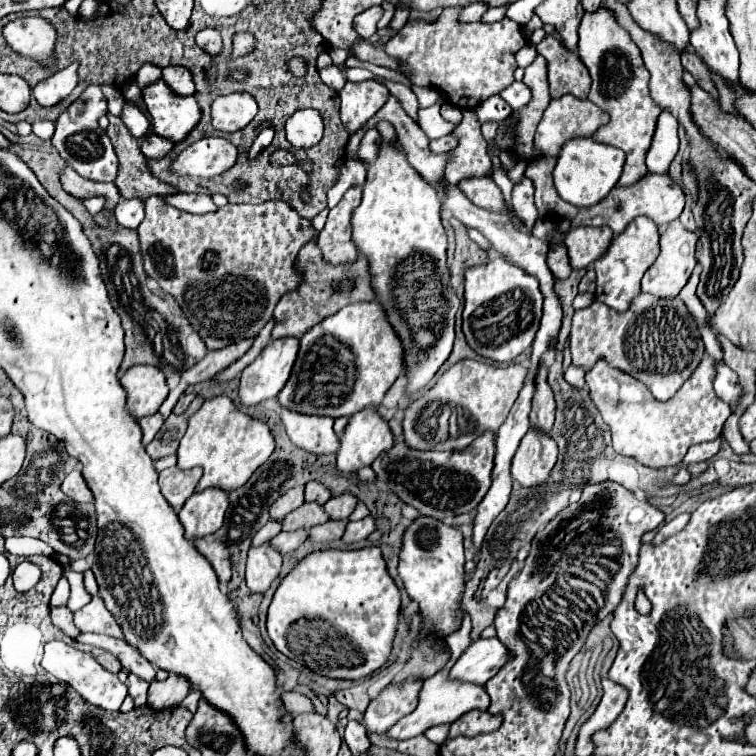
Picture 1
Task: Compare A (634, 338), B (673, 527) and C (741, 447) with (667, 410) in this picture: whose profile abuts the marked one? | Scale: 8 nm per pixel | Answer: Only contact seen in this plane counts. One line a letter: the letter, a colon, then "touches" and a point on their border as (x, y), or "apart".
A: touches (643, 382)
B: apart
C: touches (723, 425)

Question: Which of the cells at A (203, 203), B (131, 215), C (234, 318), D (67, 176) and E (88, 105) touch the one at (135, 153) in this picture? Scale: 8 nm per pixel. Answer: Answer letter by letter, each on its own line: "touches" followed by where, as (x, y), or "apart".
A: touches (172, 194)
B: touches (134, 198)
C: touches (153, 197)
D: touches (116, 188)
E: touches (114, 152)

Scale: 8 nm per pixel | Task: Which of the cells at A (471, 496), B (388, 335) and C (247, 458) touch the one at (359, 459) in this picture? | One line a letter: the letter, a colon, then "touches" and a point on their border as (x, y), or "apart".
A: touches (386, 450)
B: touches (362, 409)
C: apart

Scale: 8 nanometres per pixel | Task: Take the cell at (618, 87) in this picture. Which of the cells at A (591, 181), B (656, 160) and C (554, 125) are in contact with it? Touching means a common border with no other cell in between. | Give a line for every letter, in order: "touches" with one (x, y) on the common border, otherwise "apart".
A: touches (615, 147)
B: touches (651, 142)
C: touches (602, 110)

